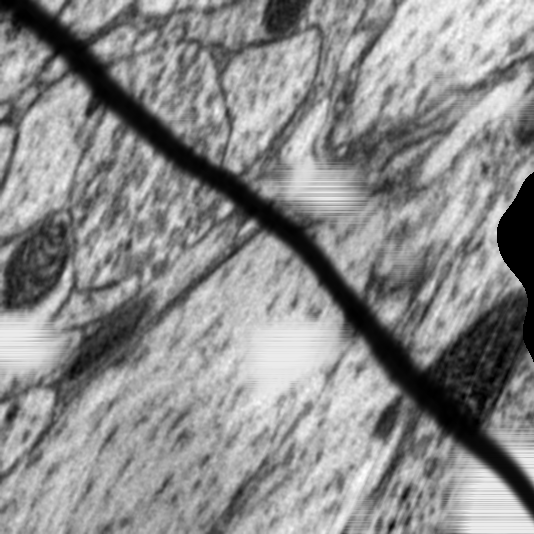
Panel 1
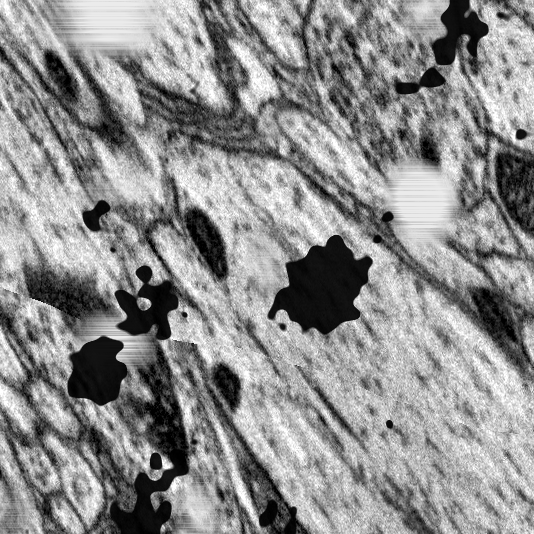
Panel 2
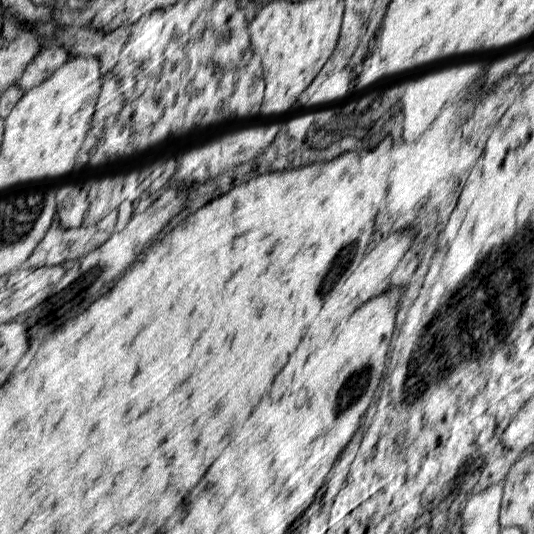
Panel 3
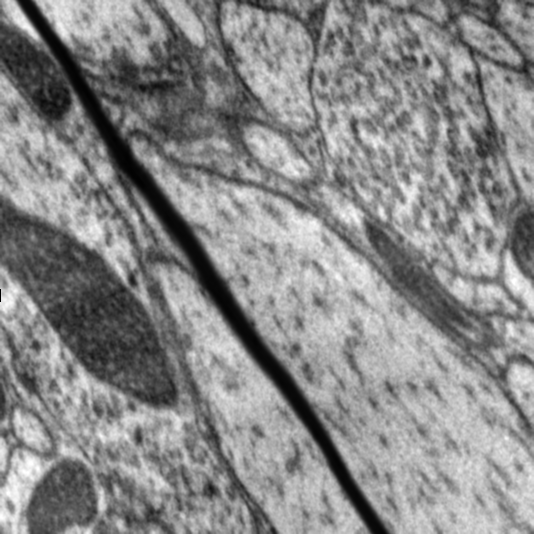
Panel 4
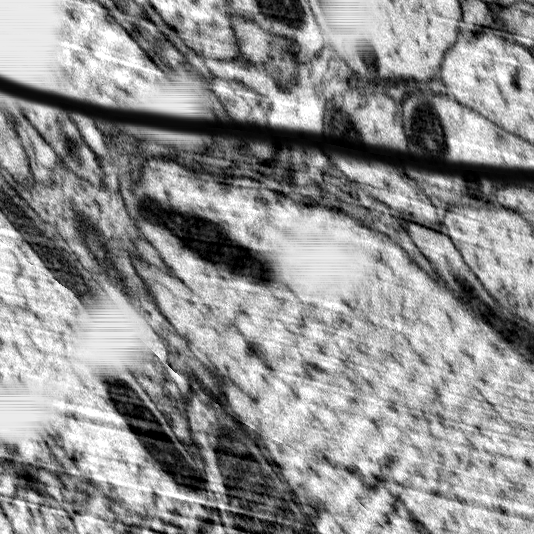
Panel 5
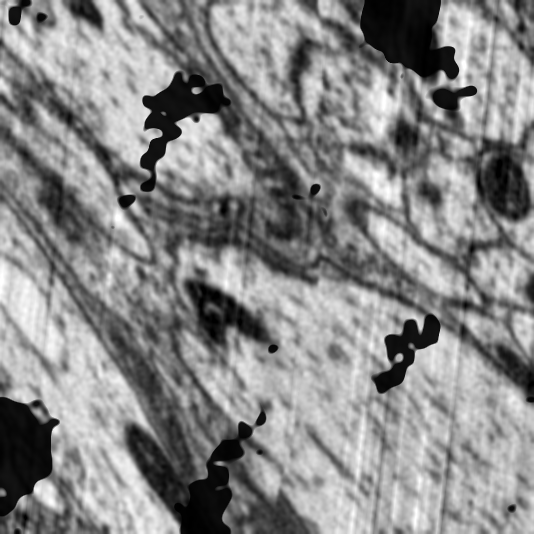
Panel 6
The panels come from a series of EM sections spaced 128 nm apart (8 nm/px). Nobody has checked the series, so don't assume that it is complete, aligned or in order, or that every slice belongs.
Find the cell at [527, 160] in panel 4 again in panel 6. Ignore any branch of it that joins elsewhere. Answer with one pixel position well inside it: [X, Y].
[471, 75]

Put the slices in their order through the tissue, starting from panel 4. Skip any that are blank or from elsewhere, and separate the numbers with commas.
4, 1, 3, 2, 6, 5

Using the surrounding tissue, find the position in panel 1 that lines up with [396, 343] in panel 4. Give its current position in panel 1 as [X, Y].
[169, 363]

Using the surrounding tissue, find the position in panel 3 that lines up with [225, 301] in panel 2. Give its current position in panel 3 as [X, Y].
[321, 311]

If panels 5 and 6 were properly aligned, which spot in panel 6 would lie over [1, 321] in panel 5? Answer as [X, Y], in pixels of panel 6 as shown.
[34, 377]

